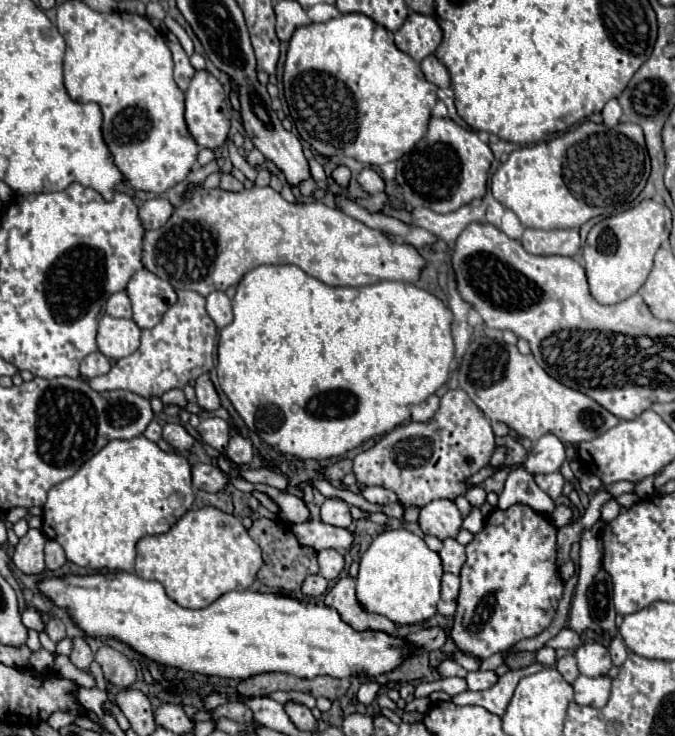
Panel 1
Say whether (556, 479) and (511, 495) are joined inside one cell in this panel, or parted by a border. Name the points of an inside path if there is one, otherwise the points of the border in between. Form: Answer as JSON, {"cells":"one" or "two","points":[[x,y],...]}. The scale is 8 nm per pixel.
{"cells":"two","points":[[534,476],[534,481],[536,481],[538,487],[540,487],[540,489],[542,489],[544,493],[547,493],[553,500],[557,502]]}

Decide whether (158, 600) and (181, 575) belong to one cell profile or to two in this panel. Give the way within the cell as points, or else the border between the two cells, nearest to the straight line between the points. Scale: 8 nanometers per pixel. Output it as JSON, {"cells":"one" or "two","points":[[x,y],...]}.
{"cells":"two","points":[[134,572],[138,577],[147,581],[159,581],[164,586],[168,597],[171,597],[182,607],[188,609],[203,609],[206,607]]}

